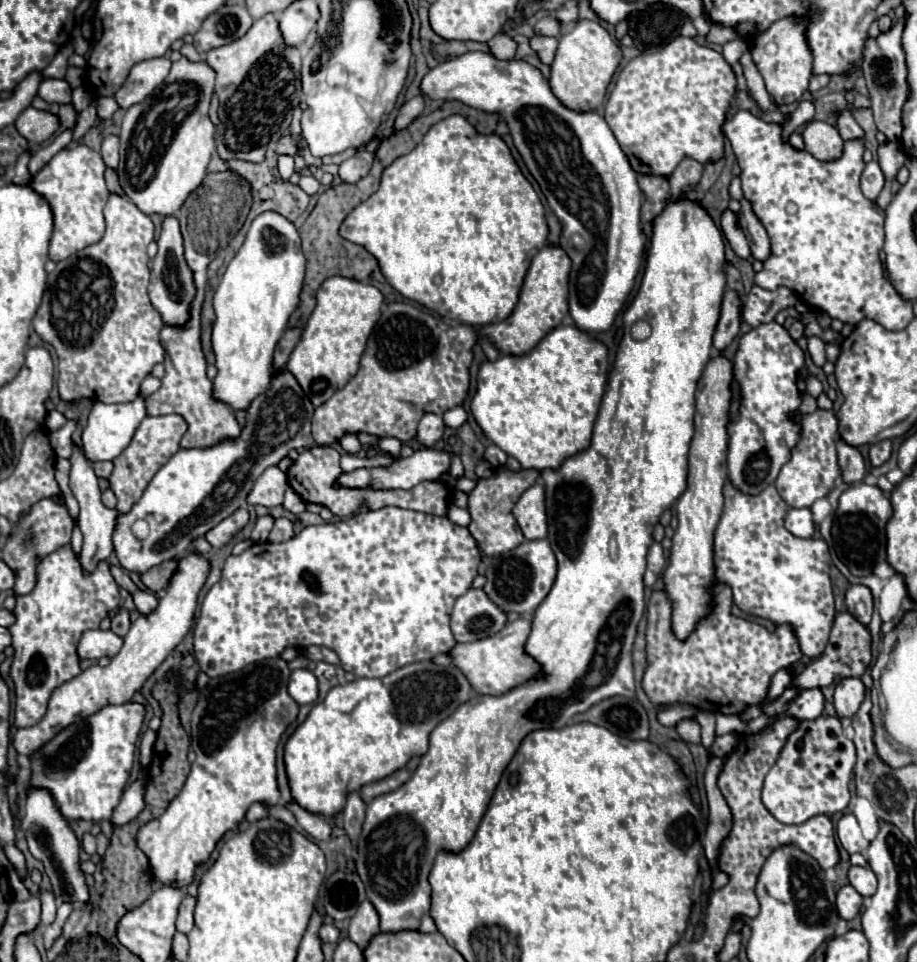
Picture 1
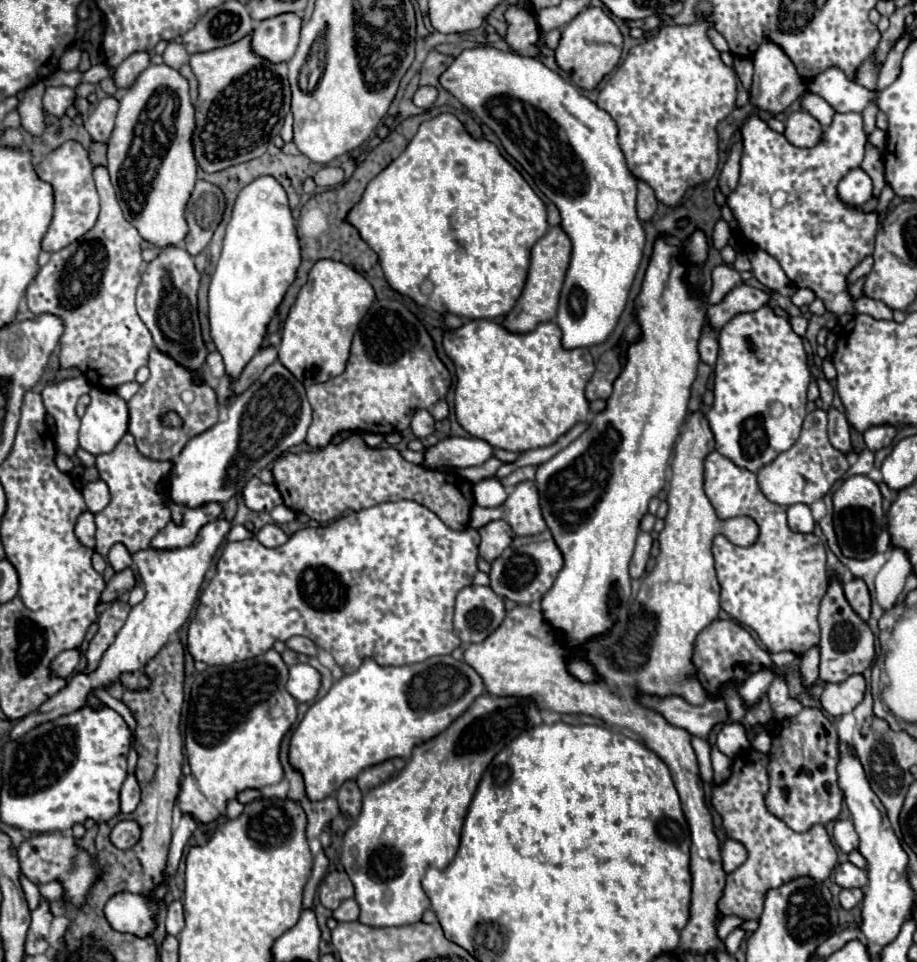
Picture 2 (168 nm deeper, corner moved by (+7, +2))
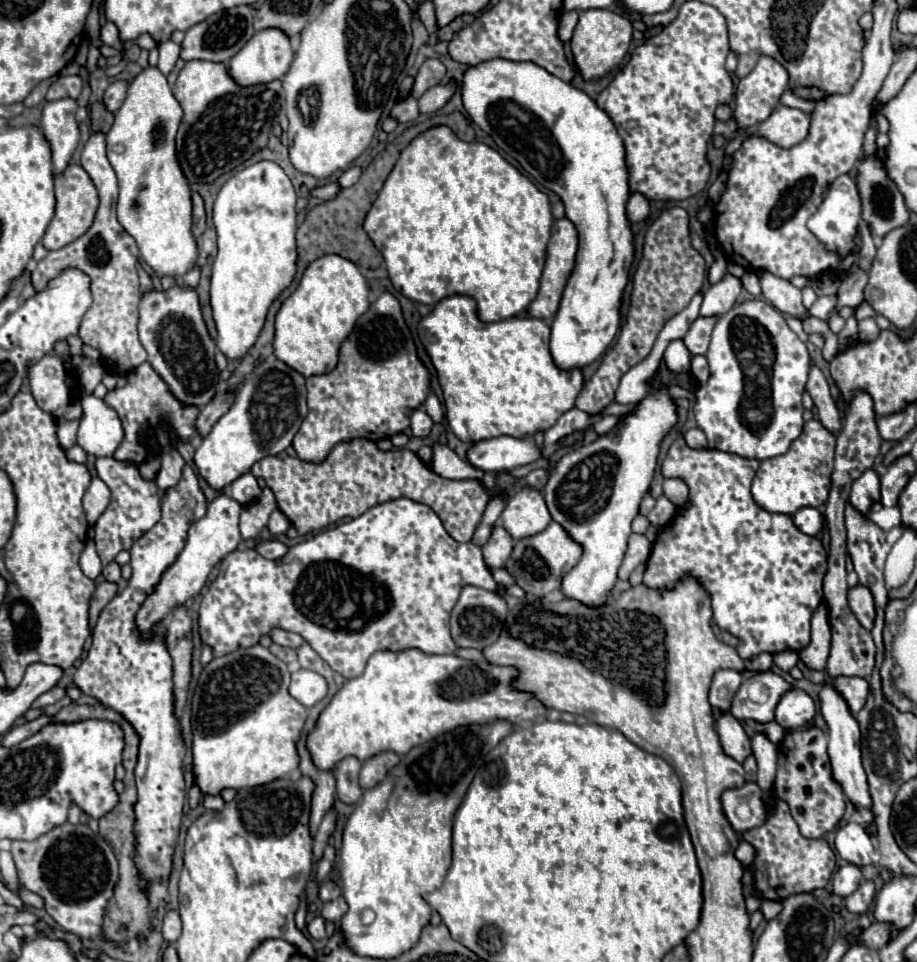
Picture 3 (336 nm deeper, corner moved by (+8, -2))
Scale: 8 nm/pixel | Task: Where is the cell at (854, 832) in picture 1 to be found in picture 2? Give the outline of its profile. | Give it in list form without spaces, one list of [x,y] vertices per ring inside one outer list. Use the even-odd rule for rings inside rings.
[[[835,820],[833,838],[845,854],[849,854],[851,850],[857,850],[857,846],[859,846],[859,836],[857,836],[851,820]]]

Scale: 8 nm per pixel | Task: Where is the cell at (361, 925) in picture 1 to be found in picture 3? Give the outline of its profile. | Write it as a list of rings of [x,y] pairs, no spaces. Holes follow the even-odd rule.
[[[338,896],[336,900],[330,900],[324,904],[322,916],[324,916],[324,920],[338,922],[338,916],[342,916],[342,912],[346,912],[346,902],[342,900],[342,896]]]

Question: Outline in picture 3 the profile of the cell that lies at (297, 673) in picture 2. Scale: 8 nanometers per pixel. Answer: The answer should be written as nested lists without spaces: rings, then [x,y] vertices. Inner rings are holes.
[[[300,670],[292,674],[292,684],[290,684],[290,694],[304,706],[314,706],[328,694],[328,684],[326,680],[312,672],[312,670]]]

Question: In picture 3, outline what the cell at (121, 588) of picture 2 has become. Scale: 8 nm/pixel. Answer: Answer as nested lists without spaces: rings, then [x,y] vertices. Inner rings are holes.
[[[106,580],[96,586],[96,592],[92,594],[94,598],[92,598],[92,602],[90,602],[90,622],[88,622],[90,628],[94,628],[100,610],[116,596],[116,592],[118,592],[118,586],[116,586],[116,584],[110,584],[110,582],[106,582]]]

